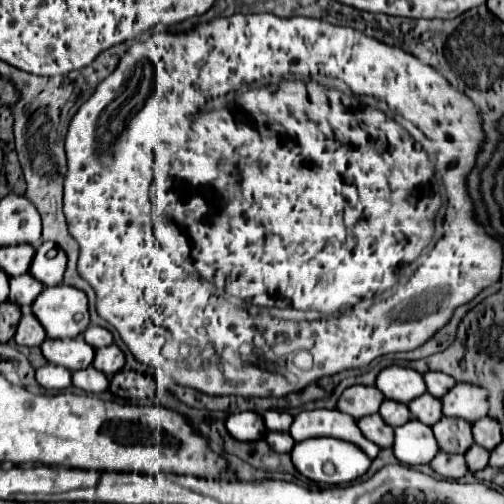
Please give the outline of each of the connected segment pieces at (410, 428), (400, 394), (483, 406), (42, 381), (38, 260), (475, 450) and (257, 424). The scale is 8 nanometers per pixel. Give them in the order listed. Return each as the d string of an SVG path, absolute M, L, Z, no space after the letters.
M411 419L409 423L395 427L393 451L401 463L415 467L429 463L439 453L439 445L435 443L435 435L429 425Z
M391 365L383 369L377 377L377 387L387 399L399 403L411 403L411 399L427 391L423 383L423 375L419 371L409 367L399 367L399 365Z
M457 383L443 397L443 413L447 417L461 417L469 423L479 421L487 415L487 393L473 383Z
M43 365L41 369L37 369L37 375L35 375L37 383L45 389L55 389L55 391L61 391L61 389L67 389L71 385L71 371L65 369L65 367L59 367L59 365Z
M43 241L35 249L35 259L31 261L29 273L35 279L39 279L45 287L59 285L63 281L65 263L67 263L67 257L65 257L63 249L51 241Z
M473 445L473 447L465 453L465 457L467 457L467 465L469 465L469 471L471 471L471 473L475 473L475 471L479 471L479 469L483 469L483 467L489 465L489 451L487 451L485 447Z
M243 411L243 413L231 415L227 419L227 429L239 441L259 441L267 435L263 417L253 411Z

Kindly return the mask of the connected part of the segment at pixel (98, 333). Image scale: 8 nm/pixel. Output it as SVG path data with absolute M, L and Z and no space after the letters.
M89 325L85 331L83 331L83 339L93 347L93 349L99 349L99 347L105 347L105 345L111 345L113 343L113 335L103 329L103 327L95 327L95 325Z

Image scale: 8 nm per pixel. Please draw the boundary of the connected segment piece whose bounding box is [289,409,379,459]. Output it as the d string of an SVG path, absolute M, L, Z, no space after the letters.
M315 409L315 411L301 411L291 429L291 437L295 441L305 441L311 437L335 437L349 443L355 443L359 449L363 449L369 459L375 459L379 453L379 447L363 437L363 433L357 427L357 421L351 419L351 415L343 411L329 411L329 409Z

